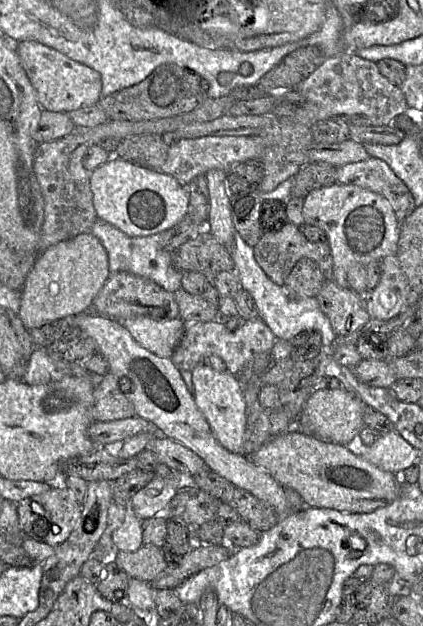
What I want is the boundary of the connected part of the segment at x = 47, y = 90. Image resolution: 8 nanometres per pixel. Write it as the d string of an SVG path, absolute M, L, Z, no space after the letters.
M37 41L18 42L16 52L42 110L68 113L100 100L102 81L97 71Z

